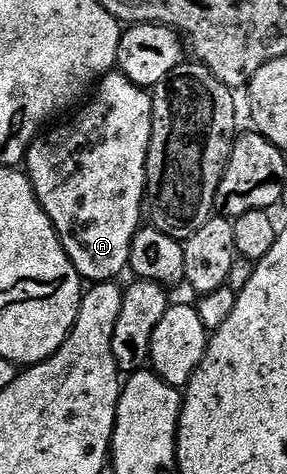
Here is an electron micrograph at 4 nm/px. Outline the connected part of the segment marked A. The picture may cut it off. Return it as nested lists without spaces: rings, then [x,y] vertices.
[[[114,71],[97,82],[88,101],[89,105],[80,106],[81,114],[70,125],[62,129],[50,128],[44,135],[38,136],[27,151],[23,169],[43,211],[55,227],[63,251],[71,259],[82,282],[116,282],[117,276],[129,269],[131,243],[143,225],[143,206],[147,201],[145,168],[153,130],[153,99],[142,86],[131,83],[131,79]]]

